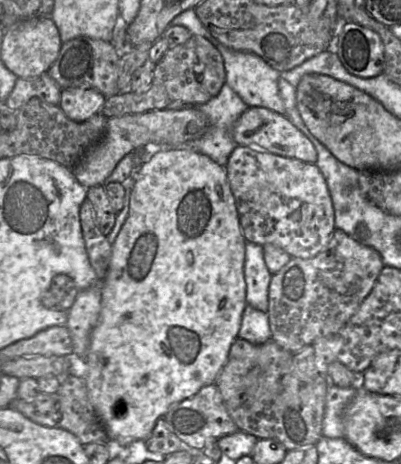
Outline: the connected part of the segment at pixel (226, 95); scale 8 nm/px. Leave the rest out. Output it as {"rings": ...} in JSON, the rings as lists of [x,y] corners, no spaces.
{"rings":[[[224,84],[220,92],[215,97],[213,97],[204,104],[193,106],[193,105],[186,105],[185,103],[180,101],[172,101],[168,105],[167,109],[184,109],[189,107],[197,107],[201,112],[203,112],[206,115],[206,117],[209,120],[209,128],[203,136],[189,142],[186,146],[181,146],[181,147],[188,147],[192,150],[202,153],[210,157],[217,164],[225,167],[228,162],[230,154],[238,146],[237,142],[233,138],[234,125],[238,120],[238,118],[248,109],[249,106],[241,99],[241,97],[232,88],[230,88],[227,84]]]}

